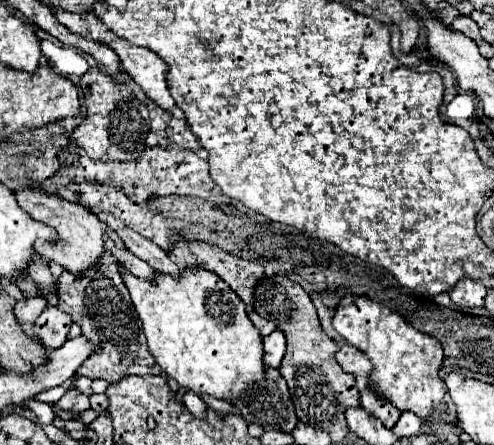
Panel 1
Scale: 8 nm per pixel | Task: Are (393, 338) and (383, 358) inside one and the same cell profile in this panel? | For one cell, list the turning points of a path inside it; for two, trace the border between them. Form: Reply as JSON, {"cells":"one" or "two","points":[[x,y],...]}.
{"cells":"one","points":[[390,359]]}

